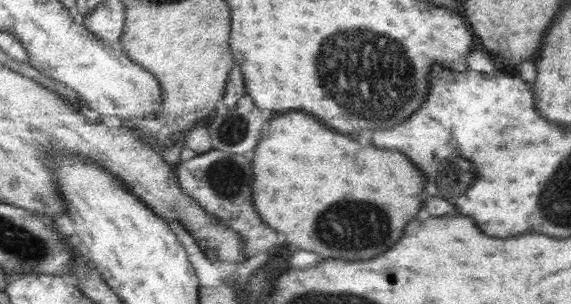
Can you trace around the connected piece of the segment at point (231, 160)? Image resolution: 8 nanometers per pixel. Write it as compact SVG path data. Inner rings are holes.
M213 149L176 166L176 175L184 192L192 196L207 212L213 213L222 224L244 236L244 249L249 259L264 257L281 243L276 229L271 228L257 212L252 165L253 162L240 153Z

